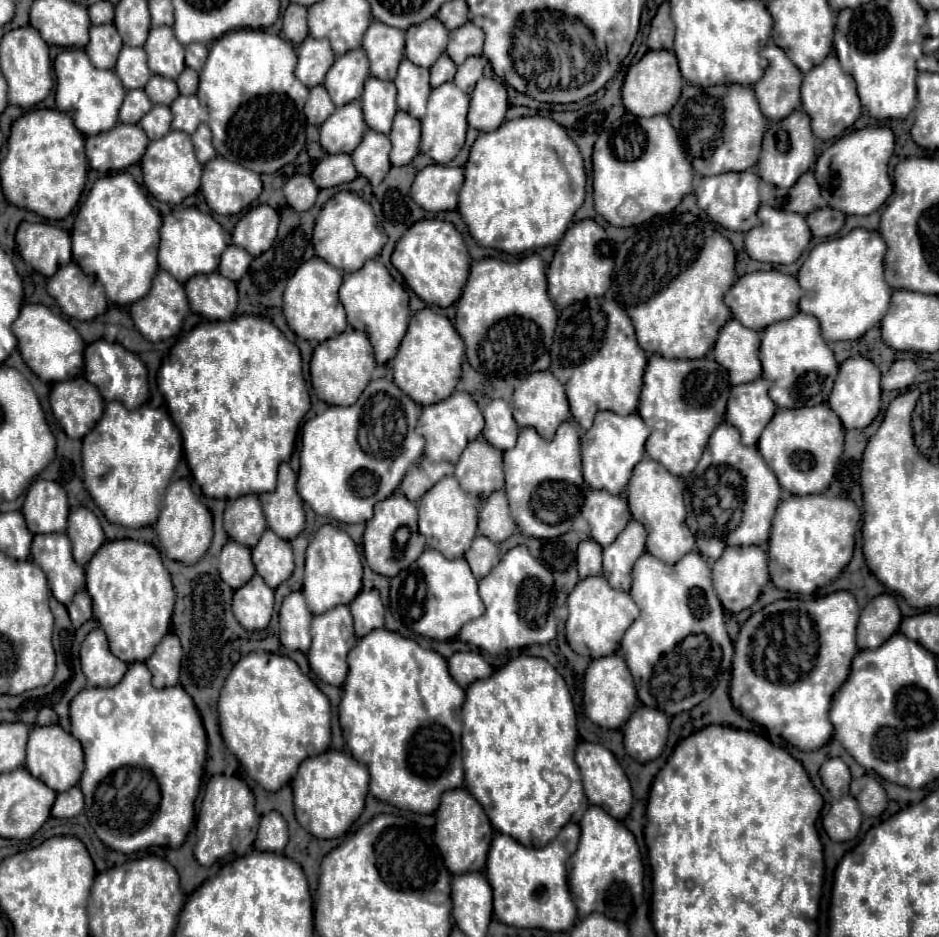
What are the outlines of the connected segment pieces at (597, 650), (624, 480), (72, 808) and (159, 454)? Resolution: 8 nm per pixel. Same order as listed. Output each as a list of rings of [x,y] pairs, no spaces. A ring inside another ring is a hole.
[[[603,575],[587,577],[579,581],[575,589],[569,593],[567,609],[569,609],[569,619],[565,623],[565,629],[567,629],[569,647],[579,655],[585,655],[589,651],[593,659],[613,655],[619,649],[623,633],[639,617],[639,609],[631,599],[631,595],[613,589]]]
[[[601,411],[595,423],[581,437],[581,457],[583,457],[583,477],[591,489],[605,489],[609,493],[621,495],[627,489],[633,467],[643,459],[645,441],[649,437],[649,427],[641,421],[637,413],[617,415],[613,411]]]
[[[73,787],[65,793],[57,793],[51,815],[59,819],[69,819],[69,817],[79,815],[81,811],[83,811],[83,793],[79,787]]]
[[[111,401],[105,405],[101,421],[83,439],[83,481],[111,523],[123,527],[153,525],[161,495],[181,455],[181,433],[167,411],[147,405],[129,411],[123,403]]]

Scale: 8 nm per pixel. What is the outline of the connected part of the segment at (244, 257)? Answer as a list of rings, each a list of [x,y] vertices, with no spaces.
[[[229,245],[225,249],[225,253],[221,255],[219,273],[229,277],[231,281],[239,281],[247,273],[251,261],[253,261],[253,257],[249,253],[245,253],[245,249],[241,249],[237,245]]]

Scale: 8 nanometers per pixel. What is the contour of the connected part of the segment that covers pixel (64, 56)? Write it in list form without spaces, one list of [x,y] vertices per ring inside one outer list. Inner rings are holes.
[[[83,49],[61,51],[53,63],[53,71],[57,77],[55,105],[59,111],[69,113],[75,119],[75,125],[83,135],[91,137],[97,133],[105,133],[113,129],[113,125],[117,125],[117,113],[125,97],[125,89],[121,85],[121,79],[113,71],[93,67]]]

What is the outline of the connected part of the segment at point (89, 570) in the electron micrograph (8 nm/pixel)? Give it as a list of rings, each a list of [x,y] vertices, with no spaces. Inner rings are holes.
[[[107,541],[85,567],[87,591],[93,599],[93,613],[109,637],[113,655],[125,663],[147,661],[157,643],[169,633],[175,591],[171,575],[161,565],[159,551],[143,541]]]

